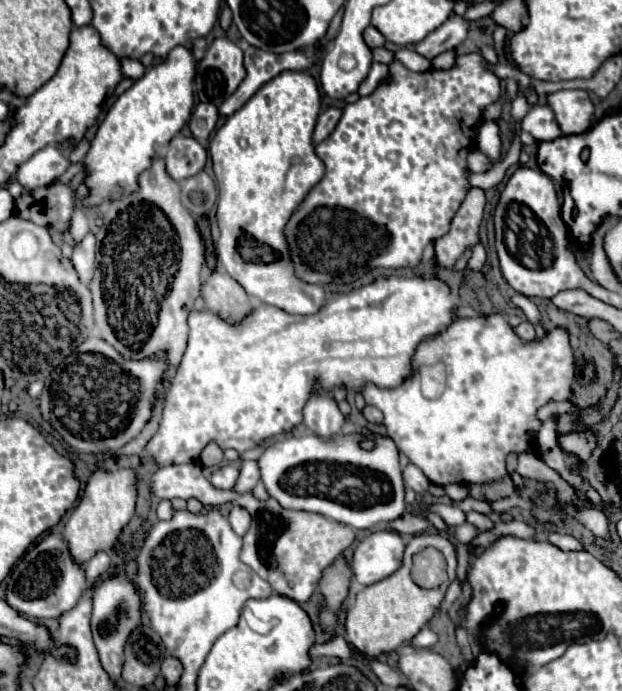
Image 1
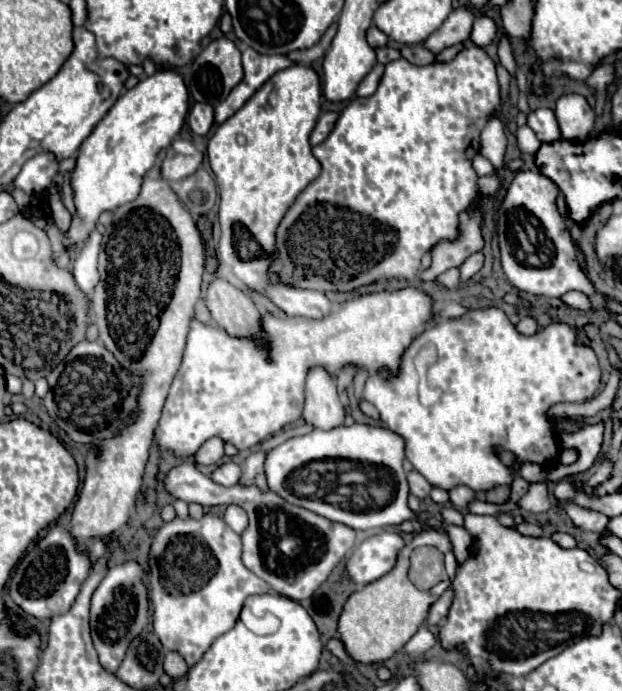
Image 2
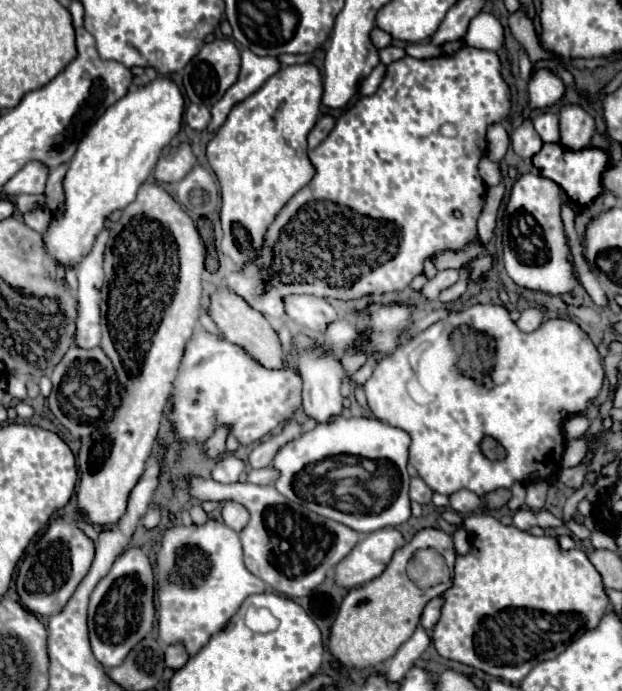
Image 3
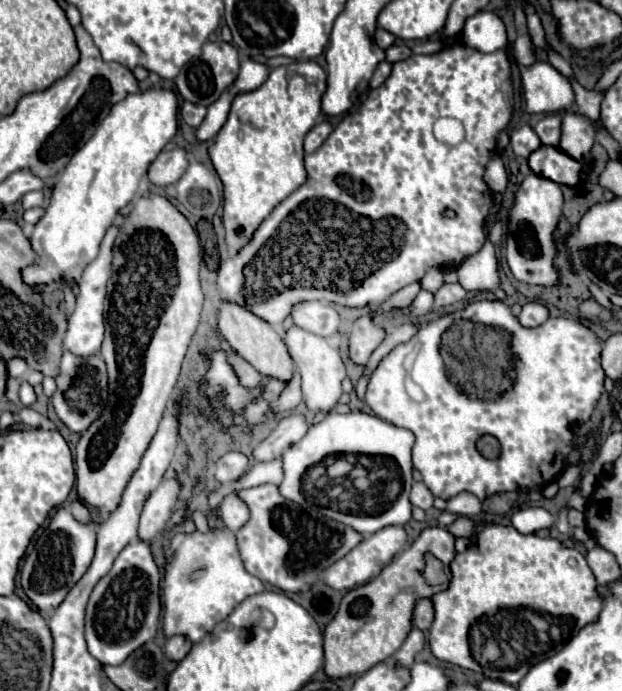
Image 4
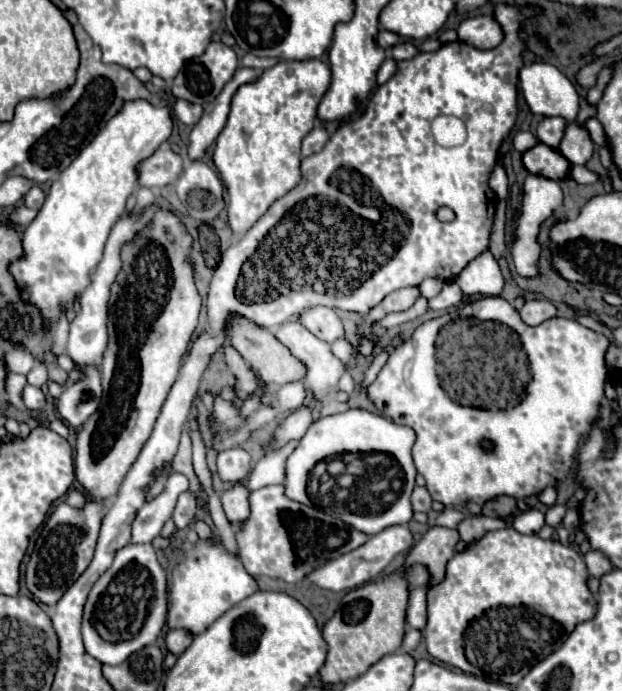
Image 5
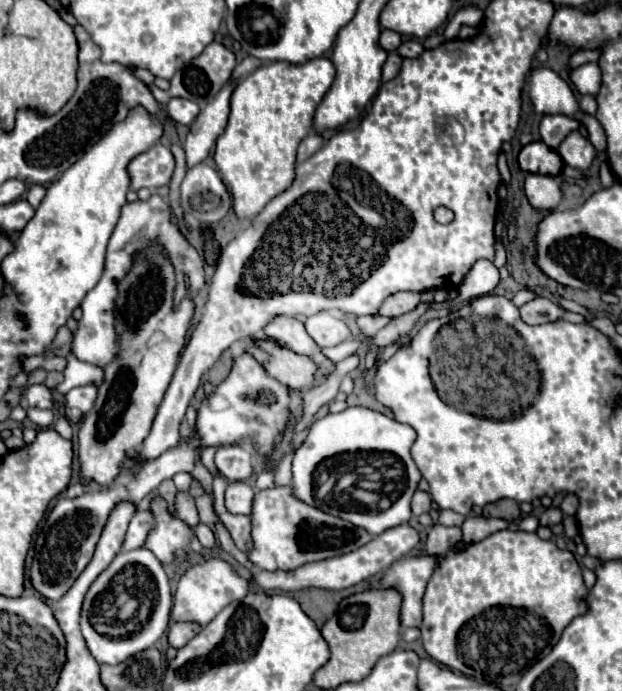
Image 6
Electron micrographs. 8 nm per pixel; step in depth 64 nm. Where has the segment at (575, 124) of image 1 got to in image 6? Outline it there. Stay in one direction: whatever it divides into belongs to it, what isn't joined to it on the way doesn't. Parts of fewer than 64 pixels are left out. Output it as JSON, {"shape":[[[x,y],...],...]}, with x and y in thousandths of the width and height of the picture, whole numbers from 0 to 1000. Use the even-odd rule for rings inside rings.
{"shape":[[[923,188],[897,211],[897,223],[913,240],[929,243],[929,246],[945,246],[945,240],[952,237],[958,226],[958,217],[932,188]]]}

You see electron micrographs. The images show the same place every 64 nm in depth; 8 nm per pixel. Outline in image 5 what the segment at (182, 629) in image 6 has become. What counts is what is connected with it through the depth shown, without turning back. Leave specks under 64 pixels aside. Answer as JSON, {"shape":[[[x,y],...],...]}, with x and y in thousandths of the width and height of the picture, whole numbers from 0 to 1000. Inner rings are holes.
{"shape":[[[273,912],[267,920],[267,938],[280,949],[289,949],[309,932],[309,918],[302,912]]]}

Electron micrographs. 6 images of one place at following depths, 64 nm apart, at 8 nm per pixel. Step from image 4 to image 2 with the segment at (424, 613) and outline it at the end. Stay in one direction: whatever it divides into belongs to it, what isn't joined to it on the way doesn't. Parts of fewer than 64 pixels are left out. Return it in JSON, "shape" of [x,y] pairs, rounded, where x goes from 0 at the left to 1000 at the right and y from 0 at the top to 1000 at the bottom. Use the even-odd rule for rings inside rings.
{"shape":[[[723,851],[723,857],[714,857],[714,860],[695,874],[691,889],[688,889],[688,903],[704,903],[711,894],[717,894],[727,868],[730,868],[730,854]]]}

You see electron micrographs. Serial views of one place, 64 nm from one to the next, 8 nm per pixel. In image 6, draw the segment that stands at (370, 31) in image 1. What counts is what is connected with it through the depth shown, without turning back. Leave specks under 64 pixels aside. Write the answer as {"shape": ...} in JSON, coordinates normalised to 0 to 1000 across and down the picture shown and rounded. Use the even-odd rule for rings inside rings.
{"shape":[[[614,43],[614,49],[611,49],[611,67],[621,75],[633,75],[643,67],[643,61],[646,61],[643,49],[637,49],[633,43]]]}

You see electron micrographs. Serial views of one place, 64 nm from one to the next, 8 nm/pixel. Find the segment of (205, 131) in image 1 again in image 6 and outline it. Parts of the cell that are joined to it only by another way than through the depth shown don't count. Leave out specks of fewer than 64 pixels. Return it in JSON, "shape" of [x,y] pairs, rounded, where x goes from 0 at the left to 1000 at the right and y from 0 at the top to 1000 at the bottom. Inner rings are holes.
{"shape":[[[277,142],[277,145],[270,148],[270,165],[273,165],[283,177],[289,177],[289,179],[309,179],[309,177],[315,174],[318,162],[322,162],[318,151],[312,151],[312,148],[305,148],[305,145]]]}

